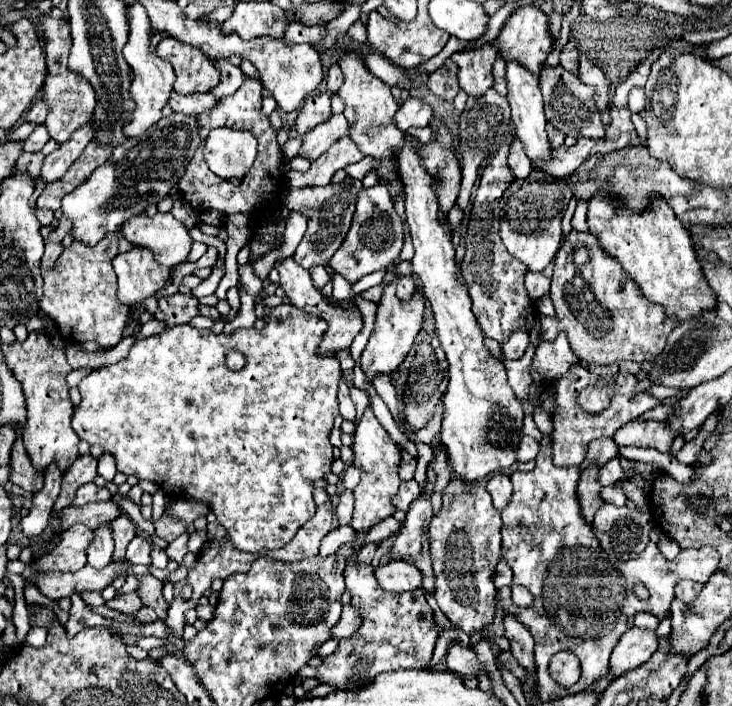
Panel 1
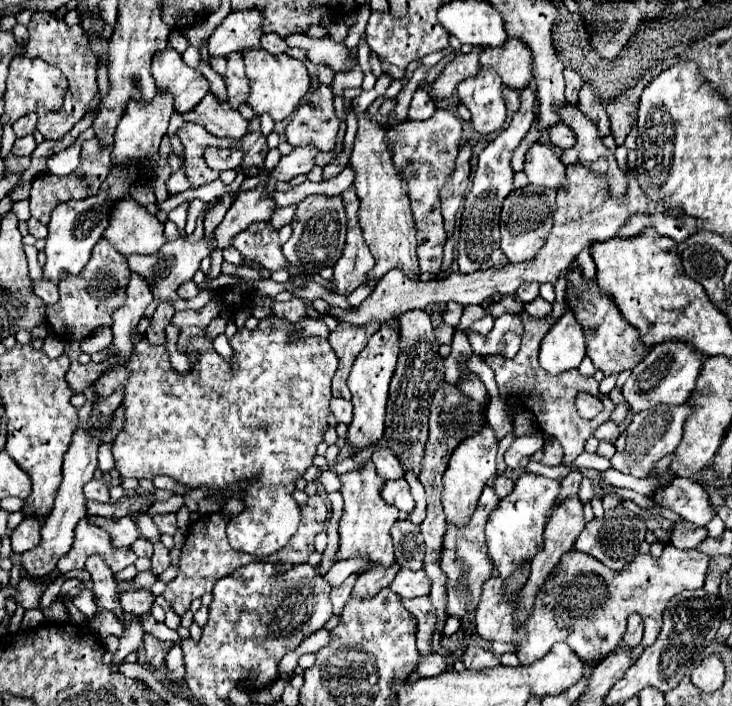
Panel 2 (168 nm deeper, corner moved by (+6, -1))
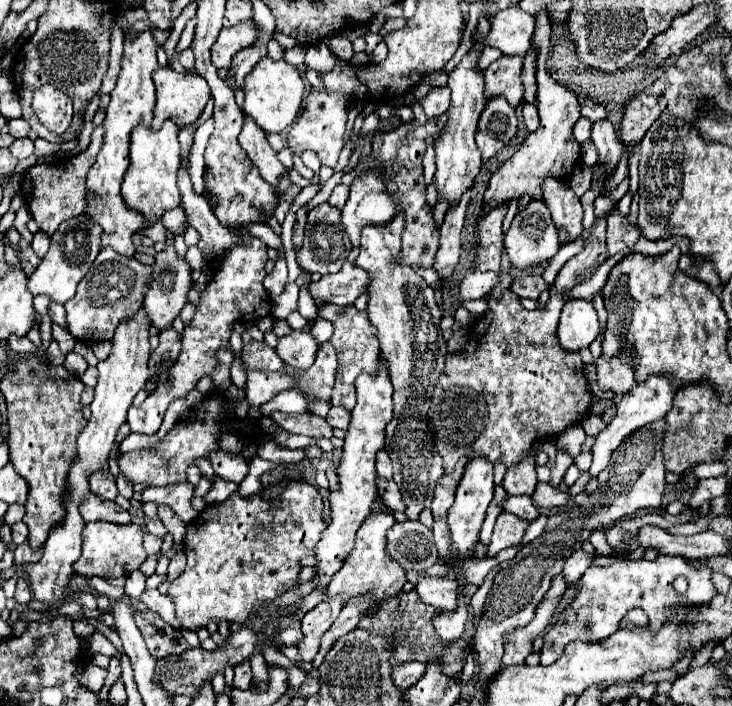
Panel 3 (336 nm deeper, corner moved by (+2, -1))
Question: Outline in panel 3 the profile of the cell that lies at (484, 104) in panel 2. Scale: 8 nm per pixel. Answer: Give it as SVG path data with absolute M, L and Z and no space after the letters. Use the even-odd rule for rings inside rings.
M494 96L486 102L486 108L480 116L476 130L476 144L482 152L482 158L488 160L496 152L510 144L516 134L516 112L504 100L504 96Z

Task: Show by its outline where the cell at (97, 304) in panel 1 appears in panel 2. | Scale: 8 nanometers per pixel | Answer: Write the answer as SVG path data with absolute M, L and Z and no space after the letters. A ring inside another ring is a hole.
M100 240L92 252L90 262L84 266L84 272L78 276L64 276L60 282L60 300L58 304L46 306L46 318L52 326L54 334L58 334L62 340L82 342L86 336L90 336L94 330L102 326L112 324L112 312L120 308L126 300L126 286L130 268L126 258L114 250L108 240Z

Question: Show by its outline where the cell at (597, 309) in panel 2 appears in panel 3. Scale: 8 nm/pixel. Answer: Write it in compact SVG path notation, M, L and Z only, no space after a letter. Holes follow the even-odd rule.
M604 354L596 360L598 366L598 384L600 388L610 388L616 392L616 396L626 394L634 386L634 366L626 364L622 358L612 356L606 358Z

